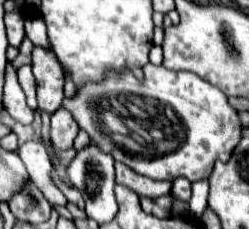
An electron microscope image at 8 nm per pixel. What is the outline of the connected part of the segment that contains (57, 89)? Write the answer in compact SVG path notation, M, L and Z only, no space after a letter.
M33 48L33 74L37 80L37 102L39 110L55 112L63 102L63 84L65 72L57 62L57 56L51 48Z

